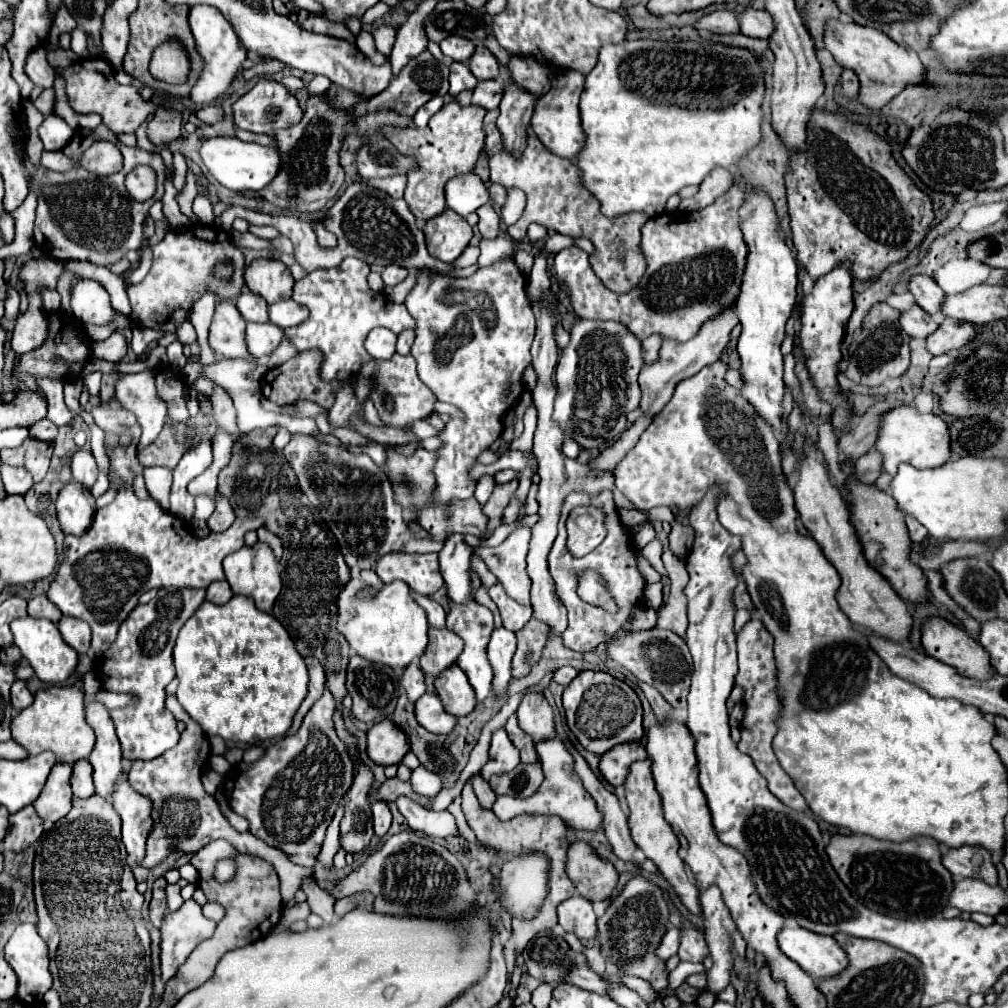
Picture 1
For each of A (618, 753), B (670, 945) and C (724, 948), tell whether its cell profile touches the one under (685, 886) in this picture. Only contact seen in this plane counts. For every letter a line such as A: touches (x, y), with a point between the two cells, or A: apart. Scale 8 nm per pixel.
A: touches (630, 766)
B: apart
C: touches (700, 904)

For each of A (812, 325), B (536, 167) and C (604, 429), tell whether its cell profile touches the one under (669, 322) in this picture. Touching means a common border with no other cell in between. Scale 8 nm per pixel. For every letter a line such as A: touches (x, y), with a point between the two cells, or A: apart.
A: apart
B: touches (638, 278)
C: touches (613, 320)

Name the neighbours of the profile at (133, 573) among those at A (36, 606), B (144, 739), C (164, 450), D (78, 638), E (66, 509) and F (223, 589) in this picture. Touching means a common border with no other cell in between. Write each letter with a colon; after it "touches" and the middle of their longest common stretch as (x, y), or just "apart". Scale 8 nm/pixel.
A: touches (54, 604)
B: touches (116, 633)
C: touches (138, 460)
D: touches (87, 624)
E: touches (86, 528)
F: touches (213, 581)

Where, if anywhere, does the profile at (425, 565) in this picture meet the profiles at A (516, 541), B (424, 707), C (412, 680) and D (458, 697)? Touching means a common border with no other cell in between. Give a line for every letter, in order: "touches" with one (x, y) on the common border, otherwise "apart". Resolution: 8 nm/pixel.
A: apart
B: apart
C: apart
D: apart

